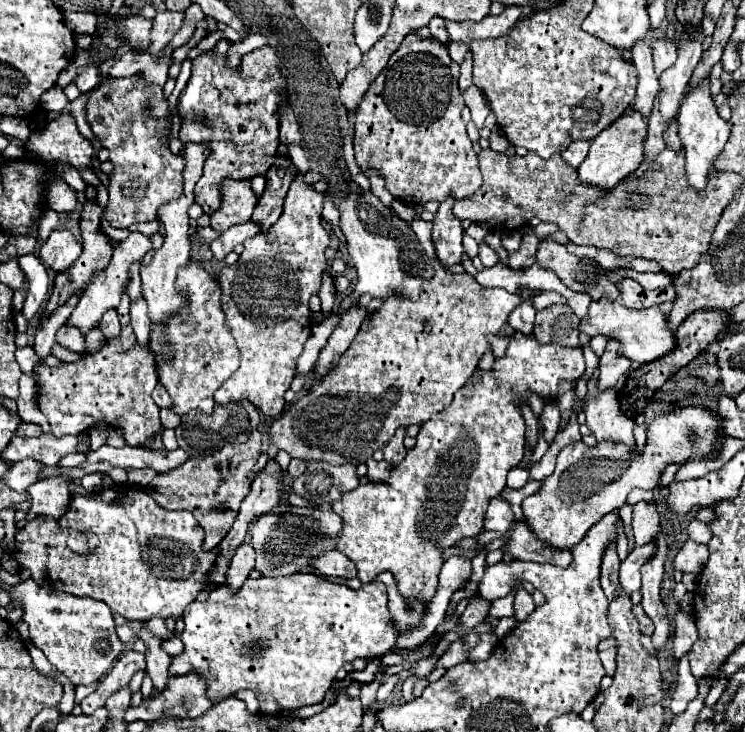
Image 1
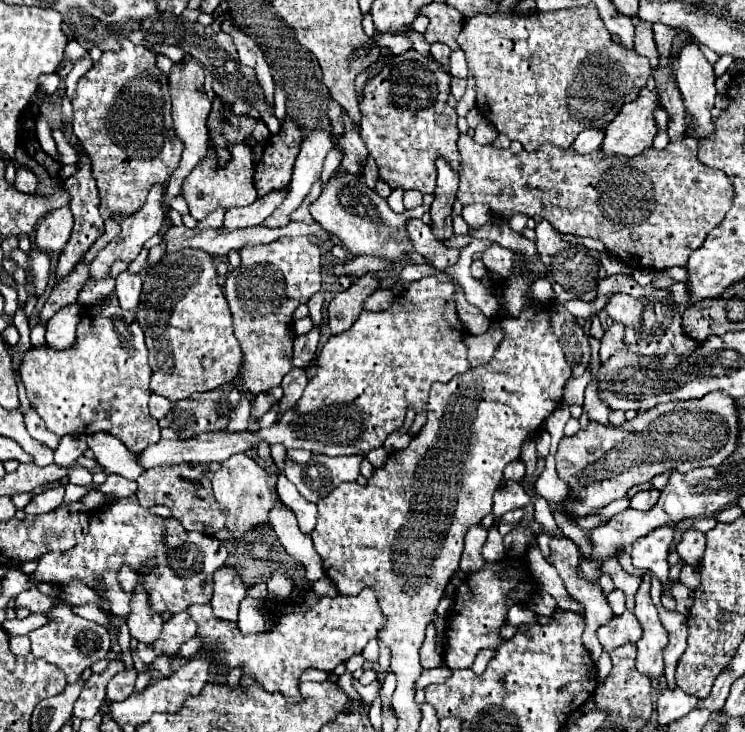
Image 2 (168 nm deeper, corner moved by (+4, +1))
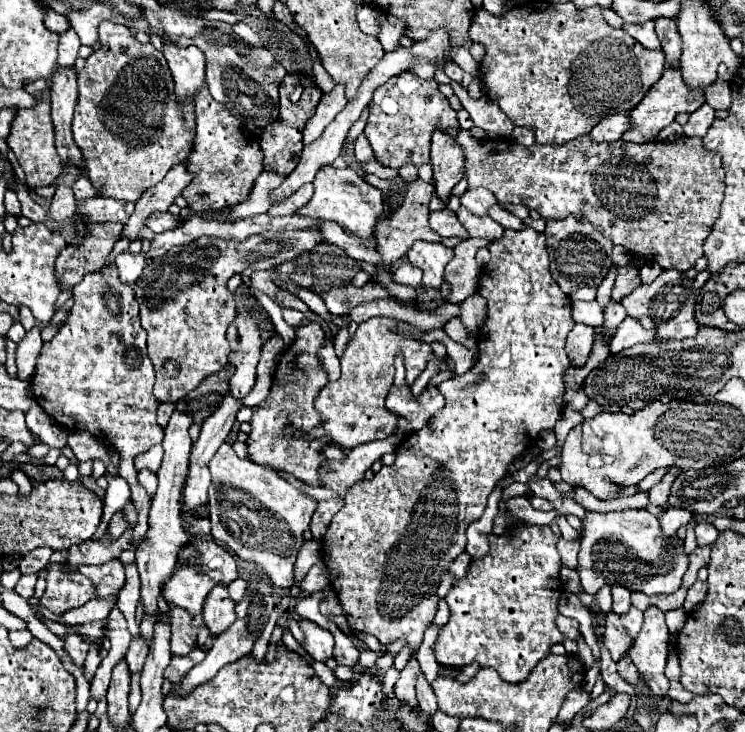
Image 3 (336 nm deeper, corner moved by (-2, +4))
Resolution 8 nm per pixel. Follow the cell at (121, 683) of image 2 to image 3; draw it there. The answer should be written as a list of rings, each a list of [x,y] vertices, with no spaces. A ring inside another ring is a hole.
[[[138,637],[138,639],[132,639],[130,643],[130,649],[126,653],[126,663],[128,663],[128,669],[130,669],[130,675],[136,675],[142,671],[142,665],[144,665],[144,659],[148,655],[148,643]]]

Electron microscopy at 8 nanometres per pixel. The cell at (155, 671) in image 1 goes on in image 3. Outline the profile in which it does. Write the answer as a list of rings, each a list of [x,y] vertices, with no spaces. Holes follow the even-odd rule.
[[[178,411],[172,413],[170,423],[164,429],[164,461],[162,467],[158,469],[158,491],[152,497],[152,507],[150,507],[150,529],[146,533],[146,543],[142,543],[140,549],[136,549],[136,565],[142,581],[142,607],[146,615],[158,613],[158,597],[160,597],[160,587],[162,581],[166,581],[172,575],[172,569],[176,565],[176,553],[182,543],[190,539],[190,535],[182,529],[182,517],[178,509],[180,493],[184,487],[184,479],[188,473],[188,459],[192,451],[192,439],[188,435],[188,427],[192,425],[190,415],[182,415]]]

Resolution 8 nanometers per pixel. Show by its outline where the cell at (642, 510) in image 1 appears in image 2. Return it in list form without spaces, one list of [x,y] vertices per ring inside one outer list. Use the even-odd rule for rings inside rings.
[[[650,488],[650,490],[638,492],[638,494],[632,496],[632,500],[630,500],[630,508],[636,508],[636,510],[650,510],[650,508],[656,504],[658,494],[660,494],[658,488]]]

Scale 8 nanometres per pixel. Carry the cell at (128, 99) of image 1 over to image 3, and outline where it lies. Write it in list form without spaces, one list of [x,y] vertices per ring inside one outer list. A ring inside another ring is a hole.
[[[104,21],[100,25],[100,47],[86,59],[86,67],[84,71],[78,75],[78,103],[76,103],[76,113],[74,113],[74,123],[72,123],[72,131],[74,131],[74,141],[76,145],[82,149],[84,159],[86,159],[86,169],[88,169],[88,179],[92,181],[92,185],[98,189],[98,195],[102,197],[112,197],[112,199],[122,199],[122,201],[138,201],[142,197],[142,193],[150,187],[154,187],[158,181],[164,179],[164,175],[176,165],[176,163],[186,163],[188,155],[192,151],[192,141],[194,141],[194,111],[186,111],[186,107],[178,105],[178,99],[174,95],[174,81],[168,69],[168,63],[164,59],[164,55],[154,49],[152,45],[142,45],[128,27],[112,23],[112,21]]]

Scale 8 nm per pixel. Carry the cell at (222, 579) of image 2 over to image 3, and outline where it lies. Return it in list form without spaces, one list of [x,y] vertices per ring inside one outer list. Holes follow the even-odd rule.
[[[220,583],[218,587],[210,591],[210,595],[206,597],[204,609],[202,609],[202,617],[212,635],[220,635],[222,631],[230,627],[230,623],[236,621],[234,605],[236,603],[230,599],[226,585]]]

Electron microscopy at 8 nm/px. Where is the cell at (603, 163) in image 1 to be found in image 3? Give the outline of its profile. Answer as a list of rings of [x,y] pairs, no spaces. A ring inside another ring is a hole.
[[[666,69],[660,77],[660,81],[644,95],[644,99],[630,111],[630,129],[622,135],[622,141],[632,141],[632,143],[648,143],[658,137],[658,133],[674,121],[674,117],[680,111],[692,113],[704,103],[704,93],[694,91],[684,85],[682,75],[678,69]]]

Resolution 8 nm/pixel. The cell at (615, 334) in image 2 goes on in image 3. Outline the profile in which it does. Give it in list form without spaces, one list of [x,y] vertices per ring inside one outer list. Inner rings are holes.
[[[610,301],[608,307],[604,309],[604,329],[610,331],[610,333],[616,333],[618,325],[626,319],[626,311],[620,303],[614,303]]]

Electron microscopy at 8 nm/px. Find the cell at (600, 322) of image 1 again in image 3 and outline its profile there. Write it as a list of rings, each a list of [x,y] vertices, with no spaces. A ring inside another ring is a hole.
[[[662,271],[658,279],[650,285],[638,285],[630,295],[622,301],[624,309],[630,317],[638,319],[646,329],[656,329],[656,341],[672,341],[696,335],[696,319],[694,319],[694,293],[692,279],[688,279],[680,271]]]

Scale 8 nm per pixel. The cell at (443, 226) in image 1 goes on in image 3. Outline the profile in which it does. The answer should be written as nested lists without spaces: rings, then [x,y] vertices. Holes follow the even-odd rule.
[[[434,133],[432,135],[432,169],[434,169],[434,187],[436,195],[442,203],[450,199],[452,187],[462,181],[464,177],[464,155],[462,149],[458,149],[456,139],[450,139],[448,135]]]

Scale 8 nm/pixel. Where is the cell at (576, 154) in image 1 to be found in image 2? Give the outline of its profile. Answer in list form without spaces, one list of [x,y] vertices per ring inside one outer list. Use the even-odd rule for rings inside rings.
[[[592,128],[592,130],[586,130],[586,132],[578,134],[578,138],[574,140],[572,148],[576,152],[580,152],[580,154],[588,154],[592,150],[598,150],[602,146],[602,140],[604,140],[604,130]]]

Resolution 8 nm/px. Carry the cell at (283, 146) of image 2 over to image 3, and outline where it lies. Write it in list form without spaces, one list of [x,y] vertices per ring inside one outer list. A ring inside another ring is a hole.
[[[308,79],[302,81],[304,83],[304,93],[300,97],[300,101],[292,103],[290,101],[290,93],[292,91],[280,91],[280,115],[278,119],[268,125],[264,131],[262,131],[262,137],[260,137],[260,147],[264,151],[264,171],[272,171],[280,177],[286,177],[294,171],[298,159],[300,159],[300,153],[304,149],[302,145],[302,131],[304,131],[304,125],[306,121],[314,115],[316,111],[316,105],[322,97],[322,91]]]

